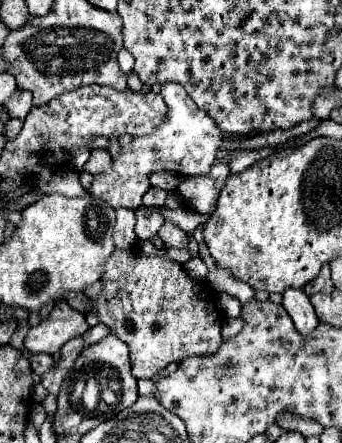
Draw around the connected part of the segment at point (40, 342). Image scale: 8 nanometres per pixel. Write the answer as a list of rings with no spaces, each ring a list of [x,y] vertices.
[[[57,301],[47,321],[31,327],[25,337],[25,347],[31,353],[55,355],[73,337],[83,335],[89,329],[85,315],[71,309],[67,301]]]

